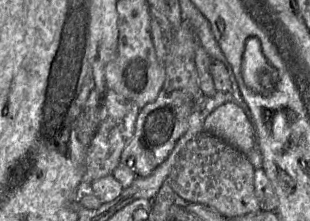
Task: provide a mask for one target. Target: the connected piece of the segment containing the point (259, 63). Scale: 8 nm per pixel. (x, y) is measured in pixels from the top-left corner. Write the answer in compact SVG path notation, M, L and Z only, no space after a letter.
M251 36L246 40L242 59L242 76L246 86L255 93L269 94L260 83L259 75L262 71L273 72L273 68L265 58L260 40Z

